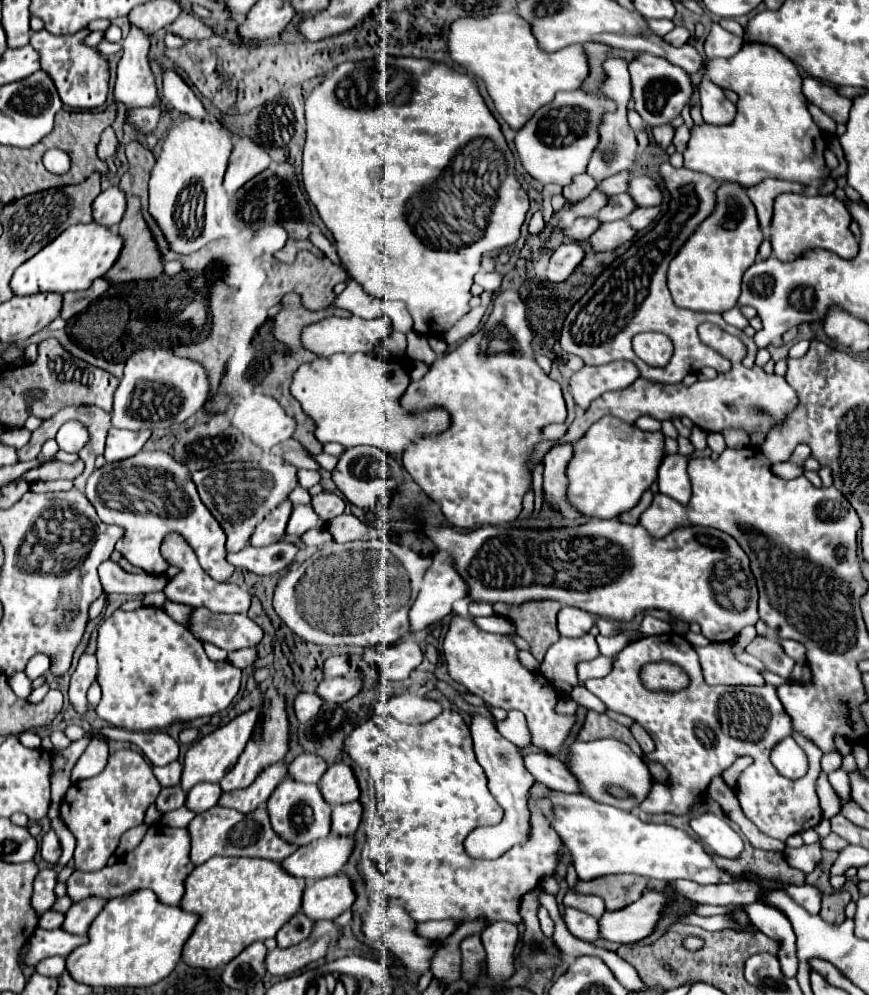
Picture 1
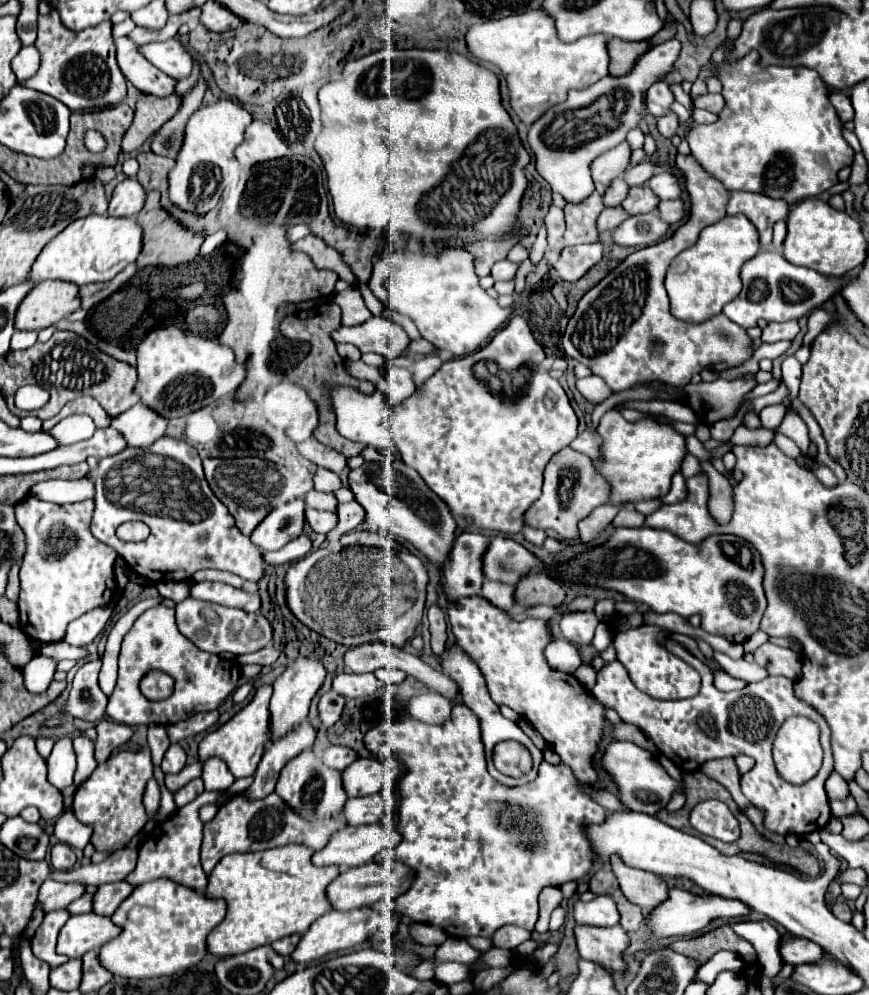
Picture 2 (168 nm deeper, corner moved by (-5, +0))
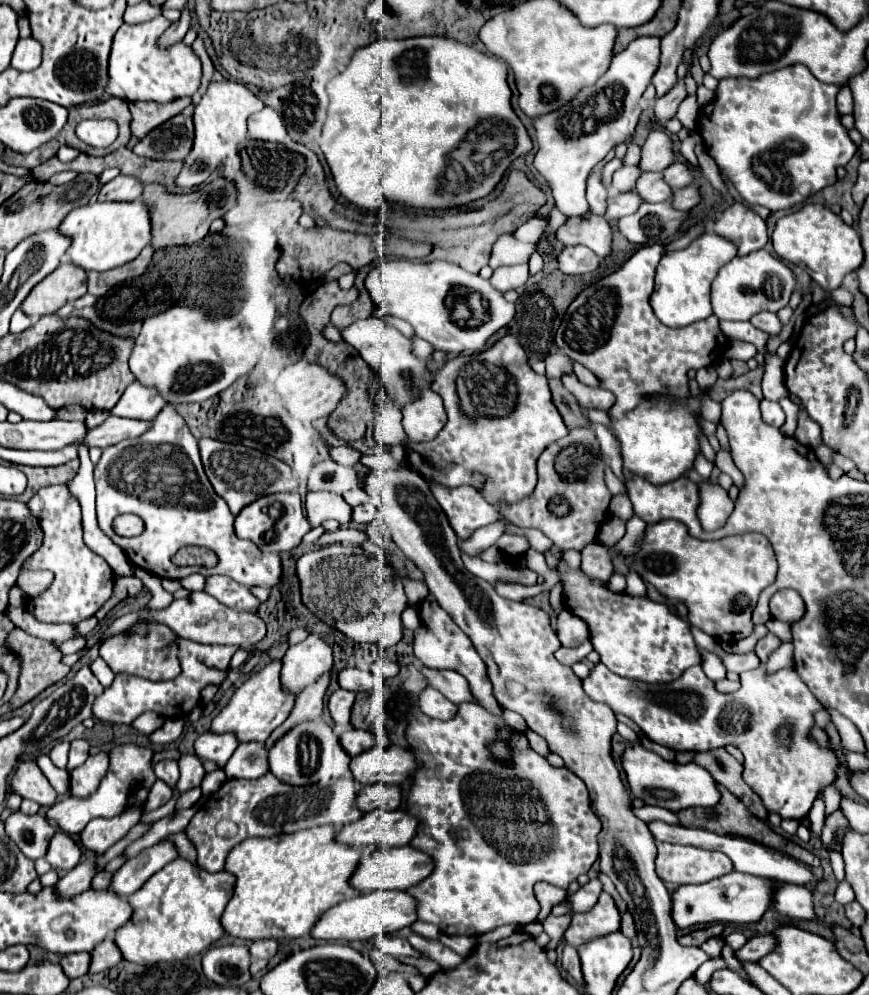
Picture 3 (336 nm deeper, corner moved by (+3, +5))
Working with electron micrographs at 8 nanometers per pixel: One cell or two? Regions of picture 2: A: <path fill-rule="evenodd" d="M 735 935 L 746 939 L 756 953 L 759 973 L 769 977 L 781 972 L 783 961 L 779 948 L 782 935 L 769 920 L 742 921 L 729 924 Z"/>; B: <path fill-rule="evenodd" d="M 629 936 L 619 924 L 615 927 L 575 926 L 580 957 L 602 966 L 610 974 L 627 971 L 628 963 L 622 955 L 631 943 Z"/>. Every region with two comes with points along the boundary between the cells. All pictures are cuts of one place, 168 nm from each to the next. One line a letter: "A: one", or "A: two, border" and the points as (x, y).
A: one
B: one

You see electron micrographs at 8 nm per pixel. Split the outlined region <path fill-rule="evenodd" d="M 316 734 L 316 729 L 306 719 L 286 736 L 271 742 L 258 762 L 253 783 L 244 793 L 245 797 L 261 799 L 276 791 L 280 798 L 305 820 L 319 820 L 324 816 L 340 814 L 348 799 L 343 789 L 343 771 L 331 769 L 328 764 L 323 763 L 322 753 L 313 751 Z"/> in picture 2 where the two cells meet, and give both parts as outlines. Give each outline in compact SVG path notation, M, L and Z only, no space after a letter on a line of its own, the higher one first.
M306 719L291 729L286 736L271 742L258 762L253 783L244 793L245 797L261 799L274 792L282 768L302 751L313 747L316 734L316 729Z
M312 747L302 751L286 763L276 782L275 791L280 798L295 809L305 820L319 820L324 816L337 816L348 799L343 789L342 772L331 769L323 763L322 753L315 753Z

